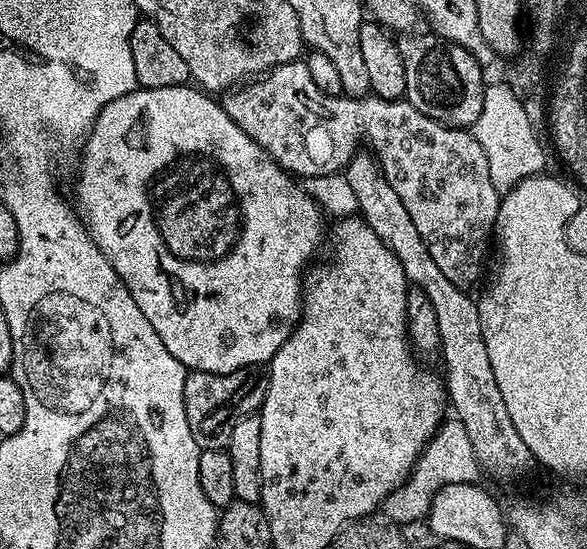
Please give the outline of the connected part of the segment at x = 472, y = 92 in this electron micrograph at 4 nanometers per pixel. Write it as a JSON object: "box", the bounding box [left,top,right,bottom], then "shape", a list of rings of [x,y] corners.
{"box":[397,34,487,129],"shape":[[[405,34],[397,40],[399,50],[403,54],[403,70],[407,70],[407,86],[404,99],[409,101],[415,110],[427,114],[427,118],[437,120],[446,128],[472,129],[479,118],[479,110],[483,110],[483,98],[487,87],[487,79],[481,73],[482,61],[476,60],[471,52],[441,36],[417,36],[418,34]]]}

